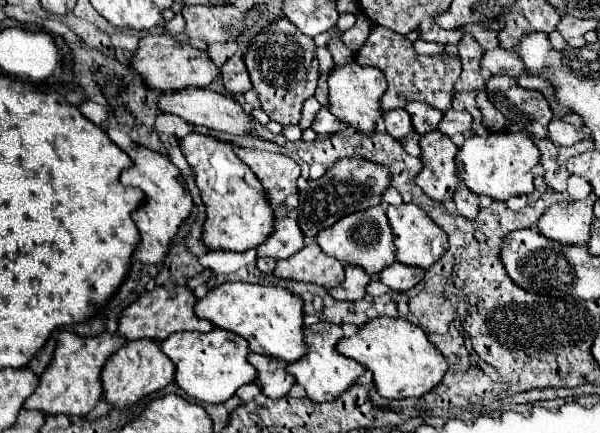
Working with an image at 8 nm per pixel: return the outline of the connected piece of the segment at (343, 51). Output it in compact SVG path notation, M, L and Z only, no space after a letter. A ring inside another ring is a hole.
M339 37L329 39L329 41L327 41L327 49L329 49L329 53L333 55L335 65L341 65L341 63L345 63L345 61L353 59L353 53L345 47L345 43L343 43Z

